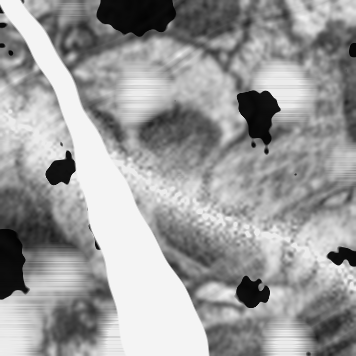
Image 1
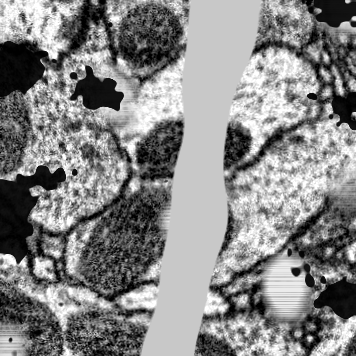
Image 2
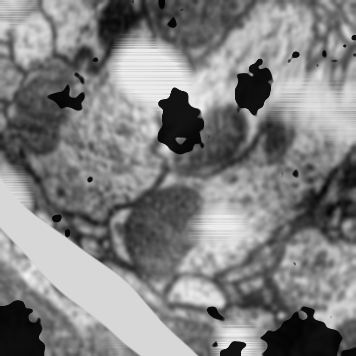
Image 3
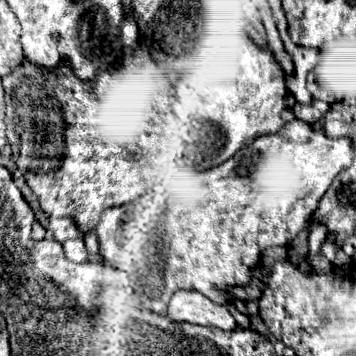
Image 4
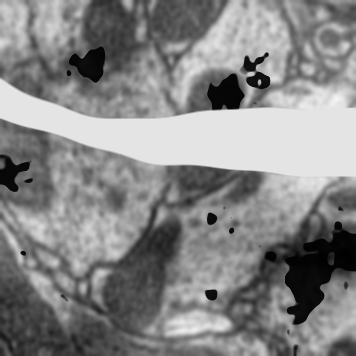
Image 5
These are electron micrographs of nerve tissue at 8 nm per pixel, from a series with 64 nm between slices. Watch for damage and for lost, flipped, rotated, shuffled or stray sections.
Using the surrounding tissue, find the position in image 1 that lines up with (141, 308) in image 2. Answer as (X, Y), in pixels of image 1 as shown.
(226, 303)

